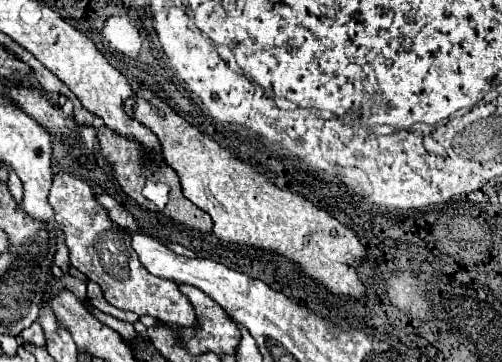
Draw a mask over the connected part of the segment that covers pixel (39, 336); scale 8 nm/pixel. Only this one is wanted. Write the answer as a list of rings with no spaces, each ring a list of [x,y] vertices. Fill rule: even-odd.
[[[34,322],[30,328],[26,328],[18,338],[20,338],[24,344],[32,344],[32,346],[44,346],[44,344],[46,344],[42,326],[40,326],[38,322]]]

